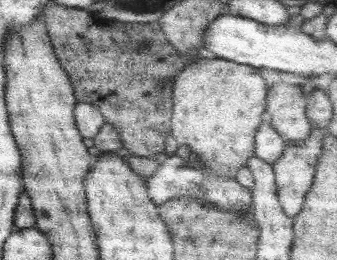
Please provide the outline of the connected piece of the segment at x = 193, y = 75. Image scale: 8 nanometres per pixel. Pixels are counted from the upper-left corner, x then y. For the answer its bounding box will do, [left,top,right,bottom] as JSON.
[169,59,267,179]

